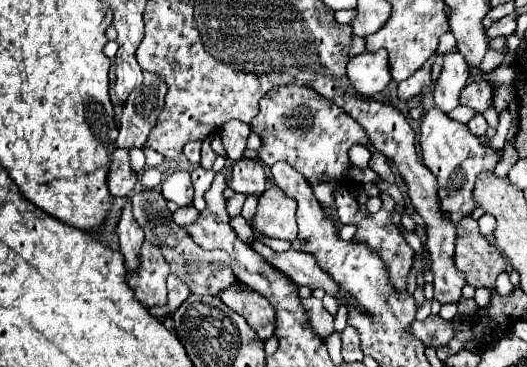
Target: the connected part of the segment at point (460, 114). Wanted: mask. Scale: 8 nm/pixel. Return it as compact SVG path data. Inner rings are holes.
M458 105L454 111L448 111L446 115L448 115L450 119L454 119L454 121L460 121L460 123L468 123L468 119L470 119L474 113L476 113L474 109L468 109L468 107L462 107L462 105Z

